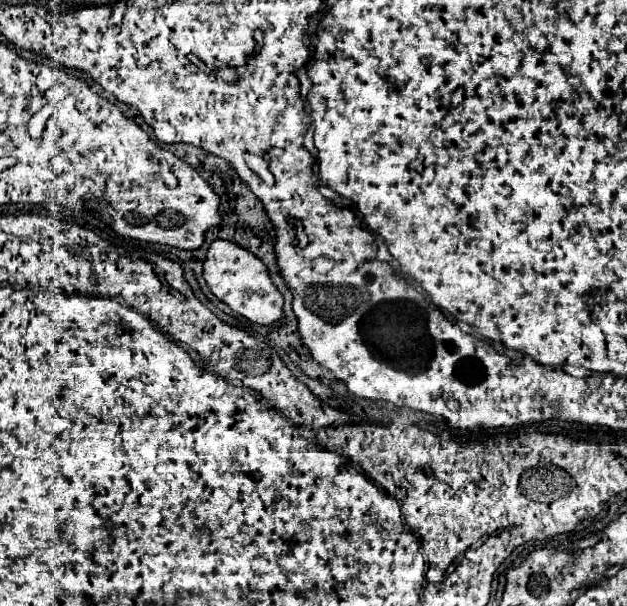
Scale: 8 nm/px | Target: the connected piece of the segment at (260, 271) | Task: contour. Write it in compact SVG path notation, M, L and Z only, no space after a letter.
M217 239L215 243L211 243L203 262L203 279L207 281L209 291L219 301L229 305L235 313L247 317L251 323L271 325L283 315L283 295L269 279L263 261L231 241Z

